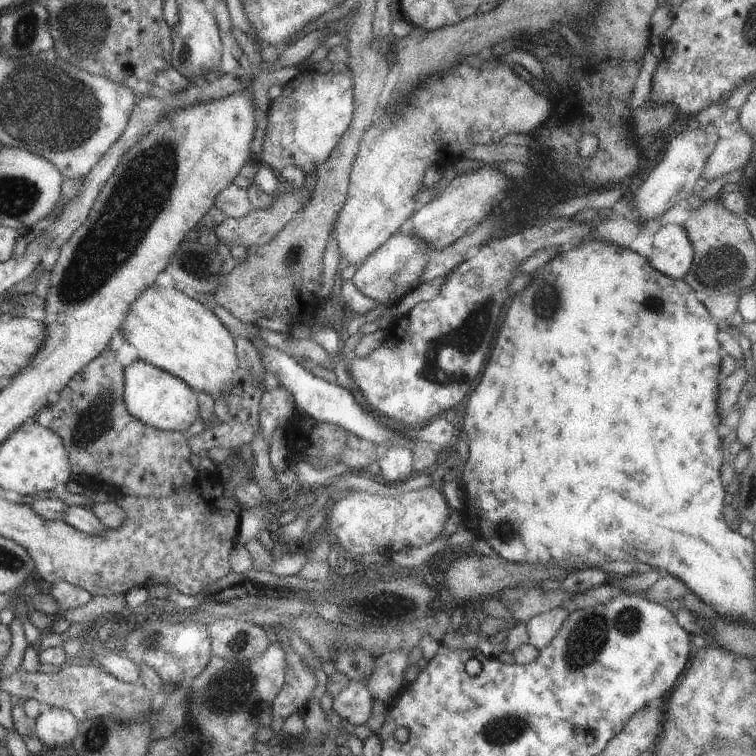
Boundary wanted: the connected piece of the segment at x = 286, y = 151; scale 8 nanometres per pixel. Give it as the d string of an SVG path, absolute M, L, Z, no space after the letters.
M350 67L341 72L329 69L325 74L313 70L299 72L292 79L282 84L281 94L273 99L266 112L267 125L262 138L260 159L279 173L285 166L297 166L304 176L314 174L317 166L327 160L327 156L337 146L337 141L347 126L353 114L352 75Z

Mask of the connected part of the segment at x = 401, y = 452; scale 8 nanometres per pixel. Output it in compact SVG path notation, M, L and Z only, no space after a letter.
M405 446L388 447L373 468L383 481L399 484L412 474L412 460L413 455L410 448L405 448Z

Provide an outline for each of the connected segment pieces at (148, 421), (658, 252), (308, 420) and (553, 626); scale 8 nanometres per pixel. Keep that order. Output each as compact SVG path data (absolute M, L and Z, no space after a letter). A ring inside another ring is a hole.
M138 359L124 367L123 382L122 399L127 414L149 428L185 433L199 416L196 393L181 380L160 368Z
M669 223L661 225L652 237L647 264L665 276L682 279L691 268L693 258L693 248L683 226Z
M293 404L290 421L287 424L289 430L285 431L285 448L287 450L287 459L293 467L298 461L303 460L311 468L321 470L334 465L340 460L341 450L345 445L345 431L339 426L334 426L329 422L319 422L311 416L303 413L303 410ZM310 430L310 431L307 431Z
M555 607L529 618L525 624L527 643L537 650L545 648L553 640L557 629L561 628L560 624L563 624L569 613L565 608Z

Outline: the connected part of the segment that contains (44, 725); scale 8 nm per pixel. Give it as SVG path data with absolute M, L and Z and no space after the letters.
M41 706L32 722L33 733L45 746L67 746L77 737L78 722L67 710Z

